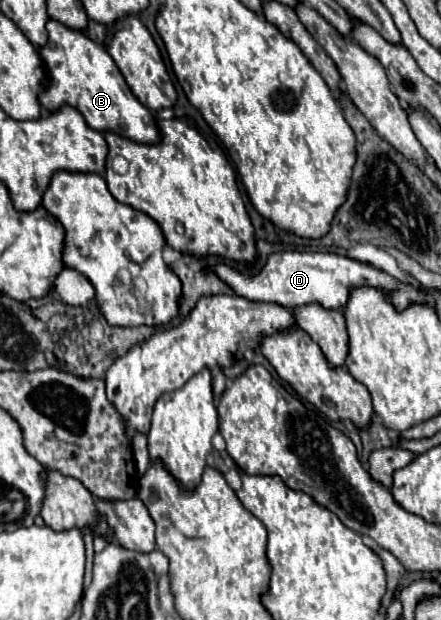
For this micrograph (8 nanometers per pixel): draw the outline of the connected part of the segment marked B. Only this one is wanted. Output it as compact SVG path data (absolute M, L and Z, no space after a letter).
M50 19L48 25L48 43L40 49L40 55L46 63L50 85L40 93L40 105L44 111L58 111L62 105L70 105L82 113L86 123L102 133L116 133L138 143L158 143L158 123L154 113L144 107L126 85L122 73L118 71L114 59L108 51L94 43L80 31L72 31L62 23Z

